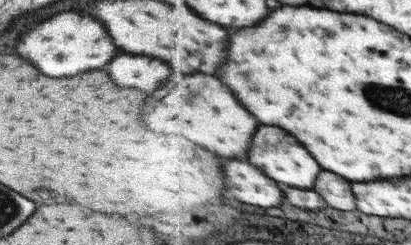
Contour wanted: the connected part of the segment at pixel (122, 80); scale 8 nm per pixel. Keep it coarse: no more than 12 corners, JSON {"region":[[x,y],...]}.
{"region":[[114,56],[106,74],[116,86],[152,92],[168,66],[144,56]]}

